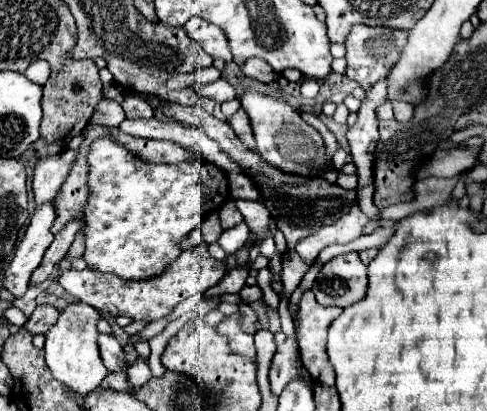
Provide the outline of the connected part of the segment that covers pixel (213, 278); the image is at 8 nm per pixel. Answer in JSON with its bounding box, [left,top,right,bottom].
[58,247,226,321]

